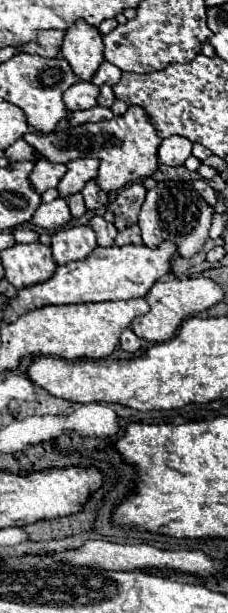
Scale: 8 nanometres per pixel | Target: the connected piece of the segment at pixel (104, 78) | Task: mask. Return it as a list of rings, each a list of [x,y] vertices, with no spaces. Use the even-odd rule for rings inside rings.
[[[104,62],[104,64],[98,68],[98,72],[94,74],[92,84],[96,84],[96,86],[102,86],[102,84],[114,86],[114,84],[118,84],[120,76],[122,76],[122,70],[120,70],[120,68],[116,68],[116,66],[110,64],[110,62]]]

